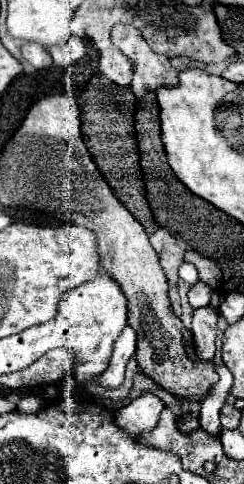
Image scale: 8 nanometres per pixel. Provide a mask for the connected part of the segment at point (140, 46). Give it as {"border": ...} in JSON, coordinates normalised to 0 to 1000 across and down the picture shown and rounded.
{"border":[[[475,50],[459,58],[459,87],[533,120],[549,132],[549,153],[533,182],[557,202],[639,190],[664,178],[721,178],[730,145],[697,132],[680,116],[639,112],[566,58],[533,50]]]}

